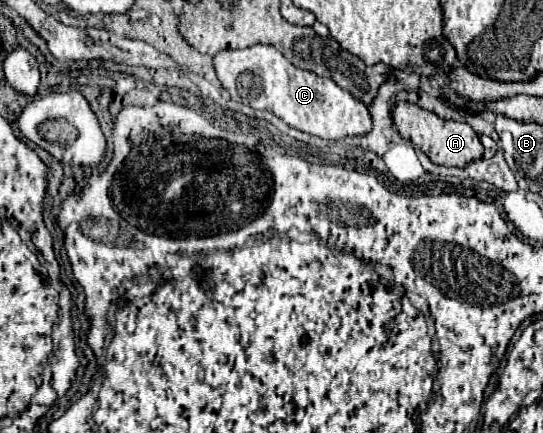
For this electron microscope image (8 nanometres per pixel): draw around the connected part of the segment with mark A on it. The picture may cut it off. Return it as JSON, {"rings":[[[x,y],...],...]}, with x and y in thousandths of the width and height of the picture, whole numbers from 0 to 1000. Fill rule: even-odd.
{"rings":[[[735,233],[727,242],[727,252],[724,252],[724,284],[727,284],[727,293],[731,293],[731,303],[735,303],[735,312],[742,321],[768,335],[805,381],[853,386],[864,372],[886,367],[886,358],[890,358],[890,335],[886,335],[878,307],[860,284],[812,275],[801,261],[794,261],[786,252],[775,252],[775,247],[761,242],[761,238]]]}

